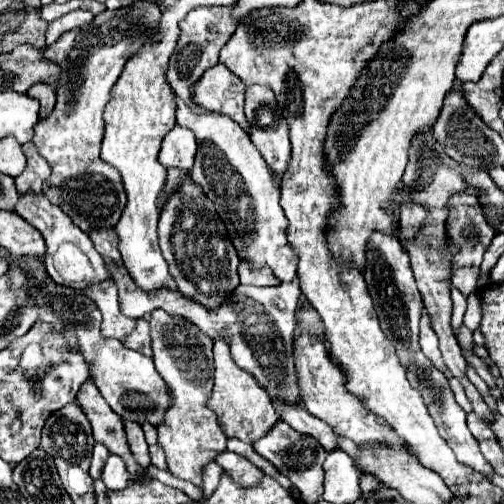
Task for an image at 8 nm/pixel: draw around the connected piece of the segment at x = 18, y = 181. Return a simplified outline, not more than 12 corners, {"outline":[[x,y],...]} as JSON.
{"outline":[[33,142],[23,144],[27,168],[15,178],[17,192],[41,192],[51,168]]}

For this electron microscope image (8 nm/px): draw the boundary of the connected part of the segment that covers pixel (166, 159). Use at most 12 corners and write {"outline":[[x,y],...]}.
{"outline":[[175,126],[163,138],[159,162],[191,170],[197,138]]}

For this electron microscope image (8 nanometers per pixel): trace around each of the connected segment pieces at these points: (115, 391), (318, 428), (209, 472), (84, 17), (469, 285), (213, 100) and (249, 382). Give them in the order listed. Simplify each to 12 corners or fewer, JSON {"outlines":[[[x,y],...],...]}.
{"outlines":[[[51,278],[39,320],[71,328],[107,404],[161,424],[169,406],[149,356],[103,338],[101,312]],[[277,400],[281,420],[313,436],[325,450],[337,448],[337,436],[301,404]],[[215,462],[203,470],[205,498],[219,484],[223,468]],[[75,10],[51,22],[47,28],[47,46],[61,34],[93,22],[89,10]],[[463,268],[451,282],[463,296],[477,292],[479,270]],[[223,64],[191,86],[195,104],[227,114],[245,132],[245,84]],[[215,340],[207,406],[227,436],[255,442],[279,420],[265,388]]]}

